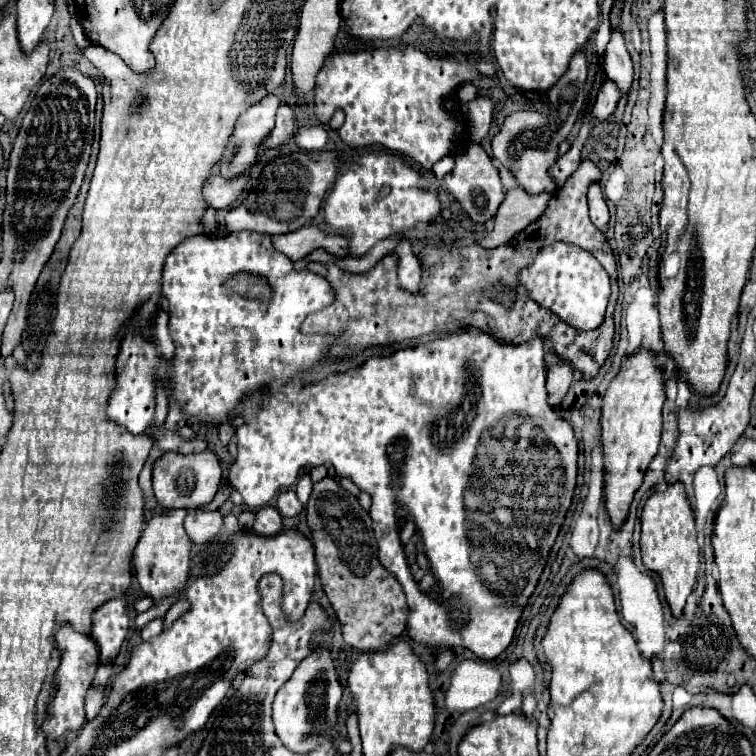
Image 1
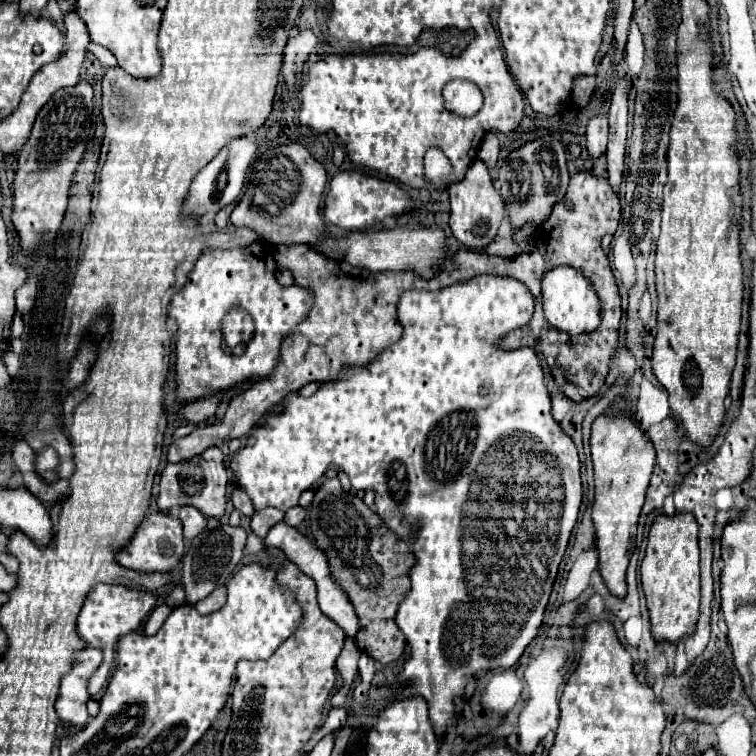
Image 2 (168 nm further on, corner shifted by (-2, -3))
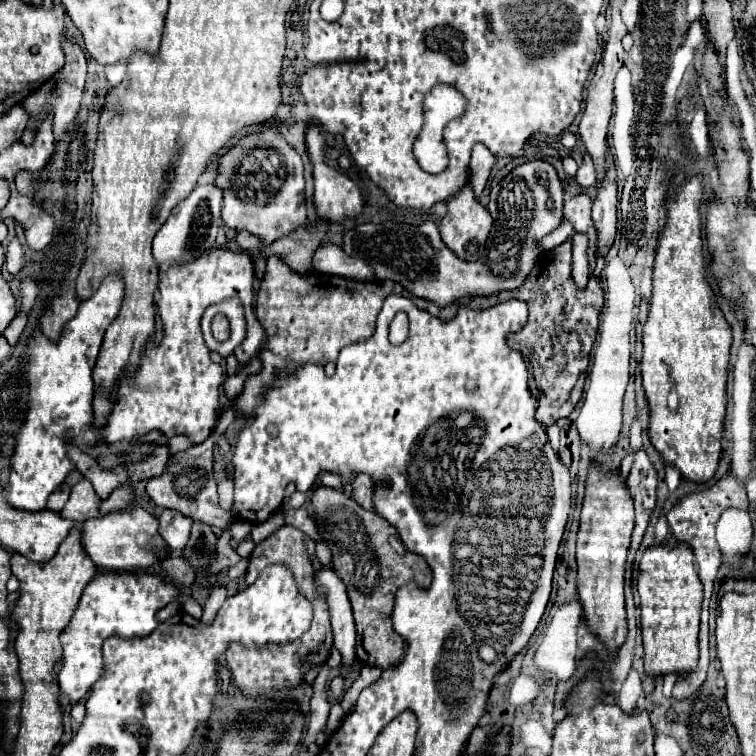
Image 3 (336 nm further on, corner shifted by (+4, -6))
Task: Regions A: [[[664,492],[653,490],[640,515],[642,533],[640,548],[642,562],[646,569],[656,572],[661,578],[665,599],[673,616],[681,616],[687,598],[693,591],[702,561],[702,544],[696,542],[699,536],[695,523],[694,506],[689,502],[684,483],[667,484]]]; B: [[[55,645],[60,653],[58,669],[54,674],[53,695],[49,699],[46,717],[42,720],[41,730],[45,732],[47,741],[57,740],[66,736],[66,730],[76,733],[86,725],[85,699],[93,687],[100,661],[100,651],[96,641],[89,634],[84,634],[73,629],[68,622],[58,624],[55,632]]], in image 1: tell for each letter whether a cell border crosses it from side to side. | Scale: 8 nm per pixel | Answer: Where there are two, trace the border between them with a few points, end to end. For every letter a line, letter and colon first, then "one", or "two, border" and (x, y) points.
A: one
B: one

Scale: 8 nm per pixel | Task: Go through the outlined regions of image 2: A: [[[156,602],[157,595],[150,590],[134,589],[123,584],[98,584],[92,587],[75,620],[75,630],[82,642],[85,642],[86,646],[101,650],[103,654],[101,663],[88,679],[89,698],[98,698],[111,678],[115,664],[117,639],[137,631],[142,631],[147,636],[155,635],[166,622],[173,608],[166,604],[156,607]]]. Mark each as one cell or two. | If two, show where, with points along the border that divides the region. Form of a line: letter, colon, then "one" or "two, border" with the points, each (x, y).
A: two, border (155, 606), (142, 624), (142, 630)

